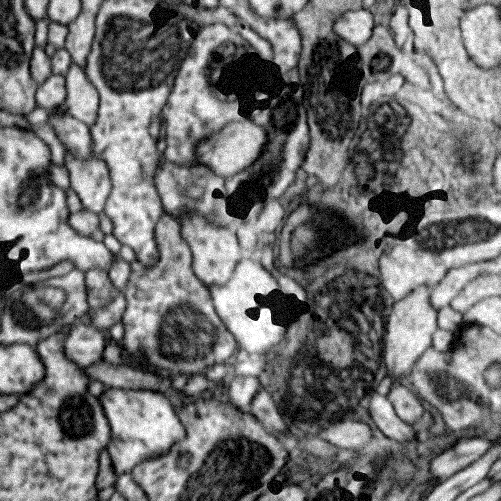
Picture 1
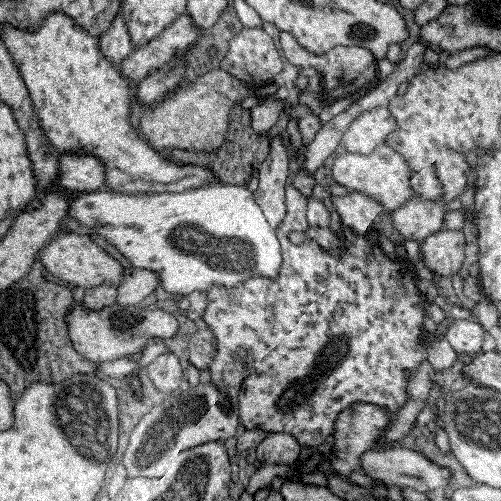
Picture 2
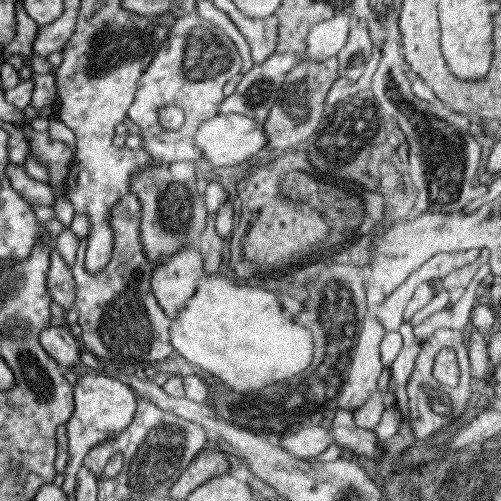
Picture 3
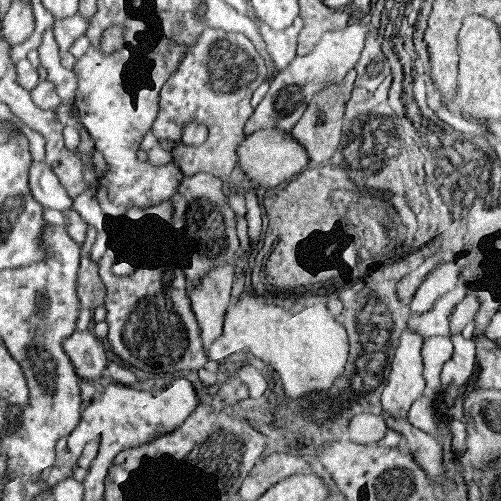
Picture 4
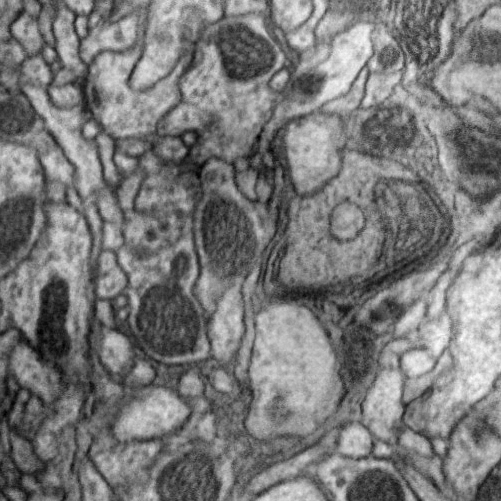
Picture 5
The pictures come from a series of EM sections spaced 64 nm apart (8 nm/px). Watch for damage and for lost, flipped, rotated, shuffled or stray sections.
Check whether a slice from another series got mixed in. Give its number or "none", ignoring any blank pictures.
2

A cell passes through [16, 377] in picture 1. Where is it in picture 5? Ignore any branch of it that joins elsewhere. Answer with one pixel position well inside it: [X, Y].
[26, 364]

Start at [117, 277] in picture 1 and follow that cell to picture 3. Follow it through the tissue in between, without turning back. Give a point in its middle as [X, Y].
[68, 246]

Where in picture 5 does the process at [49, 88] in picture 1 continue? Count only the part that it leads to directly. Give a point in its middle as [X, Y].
[71, 95]

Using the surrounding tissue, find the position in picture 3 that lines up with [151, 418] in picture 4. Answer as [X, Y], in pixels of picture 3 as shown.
[105, 420]

